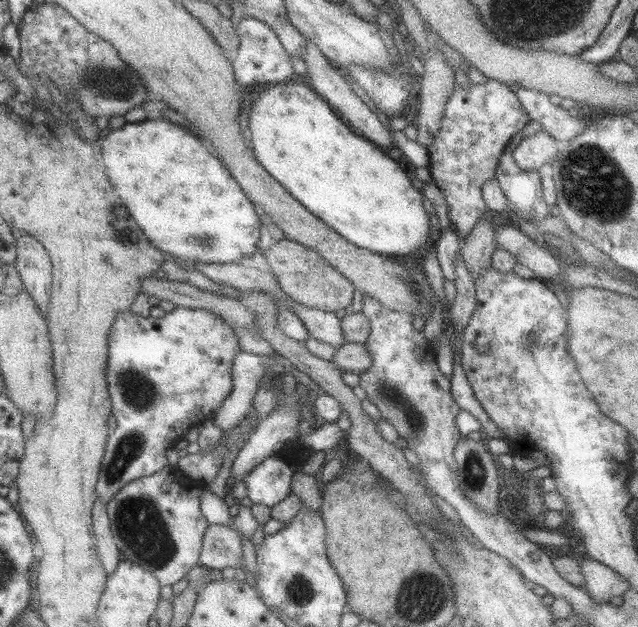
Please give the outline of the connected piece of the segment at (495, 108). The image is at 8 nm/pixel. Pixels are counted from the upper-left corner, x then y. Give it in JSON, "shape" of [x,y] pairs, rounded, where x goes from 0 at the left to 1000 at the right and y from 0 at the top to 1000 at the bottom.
{"shape":[[[765,126],[754,136],[738,129],[734,134],[738,134],[734,142],[712,136],[696,169],[688,211],[679,230],[669,234],[676,289],[696,313],[705,359],[723,388],[741,359],[766,340],[754,313],[754,298],[774,284],[782,250],[801,215],[831,191],[807,153],[804,137],[776,126]]]}

